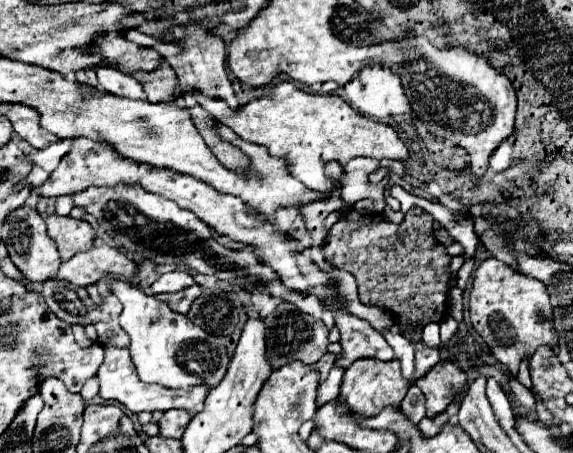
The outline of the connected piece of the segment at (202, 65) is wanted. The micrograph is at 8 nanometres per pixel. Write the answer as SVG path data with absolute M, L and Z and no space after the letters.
M197 22L183 26L183 32L185 32L185 38L179 40L179 42L159 42L153 36L147 36L147 34L141 34L141 32L135 32L135 30L129 30L125 34L125 38L135 42L135 44L139 44L139 46L147 46L147 48L157 50L169 62L169 66L179 76L179 84L181 84L181 90L185 94L187 108L195 108L197 106L197 102L191 100L191 96L193 96L191 90L199 90L201 94L205 94L209 98L221 98L229 106L235 106L237 100L235 100L235 94L233 94L233 88L231 88L231 80L229 80L227 68L225 68L225 60L227 60L225 42L219 36L207 34Z

